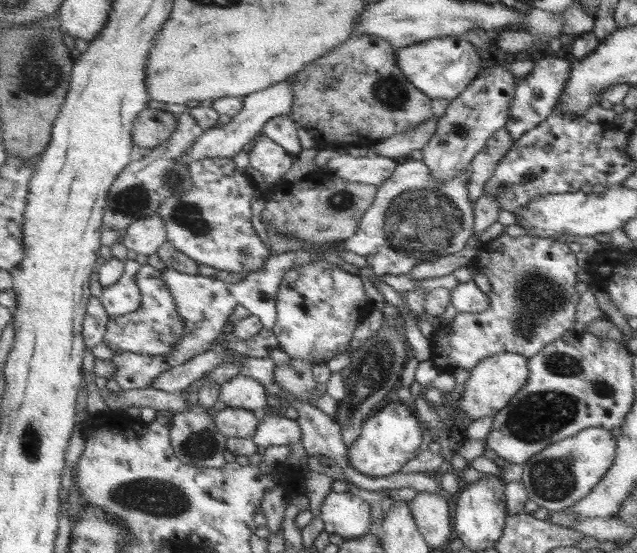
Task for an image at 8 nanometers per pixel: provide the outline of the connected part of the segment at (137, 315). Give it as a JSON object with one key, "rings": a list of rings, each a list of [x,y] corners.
{"rings":[[[143,265],[137,277],[137,283],[143,291],[143,305],[127,313],[123,317],[115,317],[109,323],[105,345],[115,353],[141,353],[141,355],[169,355],[173,353],[181,341],[187,337],[187,321],[183,313],[179,311],[175,293],[169,289],[169,285],[163,281],[163,271],[155,269],[153,265]]]}

